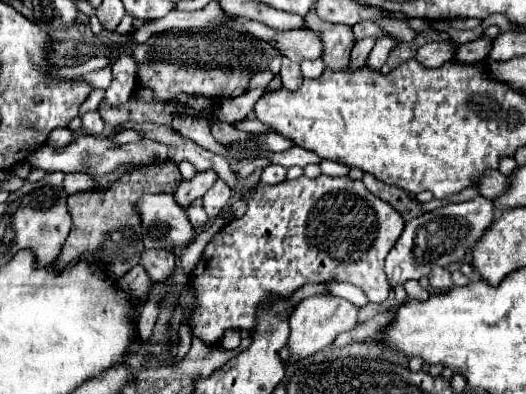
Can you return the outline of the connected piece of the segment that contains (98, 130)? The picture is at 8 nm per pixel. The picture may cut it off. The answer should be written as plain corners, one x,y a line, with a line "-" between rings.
93,111
93,113
87,113
81,117
83,119
83,127
87,131
91,131
93,135
103,135
105,133
105,121
101,119
99,111

